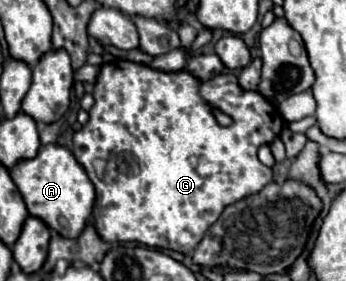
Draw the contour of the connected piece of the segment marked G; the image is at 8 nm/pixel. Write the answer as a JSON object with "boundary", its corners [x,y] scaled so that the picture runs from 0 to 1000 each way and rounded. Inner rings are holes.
{"boundary":[[[327,210],[315,224],[298,224],[286,246],[286,274],[269,317],[269,352],[275,374],[257,395],[257,431],[240,445],[234,466],[223,466],[211,480],[211,552],[223,559],[223,573],[246,594],[263,651],[275,658],[275,737],[269,737],[269,808],[280,815],[280,829],[303,851],[303,858],[402,858],[425,879],[448,879],[448,886],[500,886],[535,907],[552,907],[552,893],[569,879],[569,865],[587,851],[592,822],[627,786],[627,772],[639,765],[639,751],[668,730],[673,715],[697,715],[702,701],[720,701],[731,687],[749,687],[772,651],[789,644],[789,616],[783,594],[760,587],[743,566],[743,530],[766,509],[783,509],[818,459],[818,416],[806,402],[806,388],[766,352],[749,324],[708,324],[685,274],[673,260],[633,260],[627,274],[610,274],[604,288],[581,288],[569,274],[558,274],[546,253],[523,246],[512,260],[483,260],[483,253],[460,253],[442,246],[431,231],[408,231],[390,217],[367,217],[367,210]],[[616,388],[633,388],[639,402],[662,409],[673,423],[673,438],[662,452],[639,452],[616,409]],[[280,573],[298,573],[303,594],[292,601],[280,587]]]}

